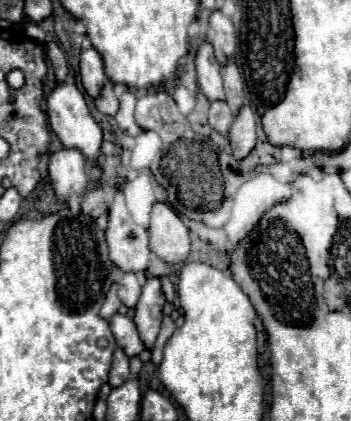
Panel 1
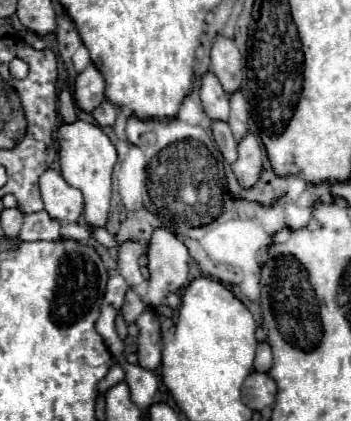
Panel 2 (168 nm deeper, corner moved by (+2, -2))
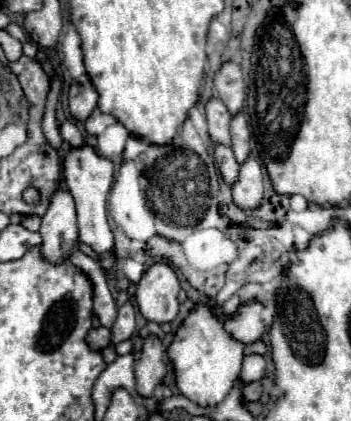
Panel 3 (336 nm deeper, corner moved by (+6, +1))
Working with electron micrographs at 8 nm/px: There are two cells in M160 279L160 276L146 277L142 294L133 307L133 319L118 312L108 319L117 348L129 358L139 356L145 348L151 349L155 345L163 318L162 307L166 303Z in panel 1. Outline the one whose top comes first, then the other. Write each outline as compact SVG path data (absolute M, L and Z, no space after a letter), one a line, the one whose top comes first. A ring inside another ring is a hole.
M148 275L146 277L146 283L141 290L142 294L140 294L136 306L133 307L133 321L138 328L138 334L140 334L145 348L149 349L155 345L163 318L162 307L166 303L160 279L160 276Z
M117 312L108 320L117 348L122 349L129 358L139 356L145 345L133 319Z

